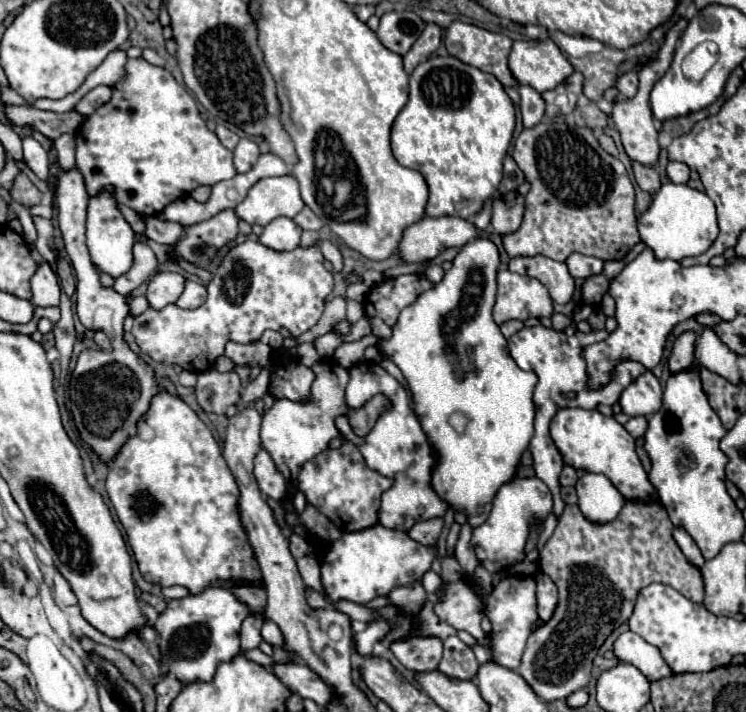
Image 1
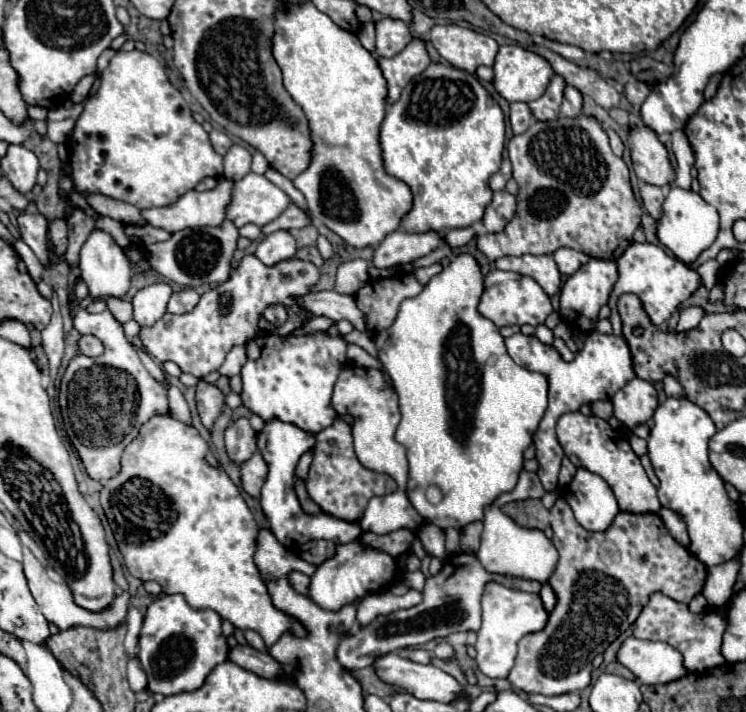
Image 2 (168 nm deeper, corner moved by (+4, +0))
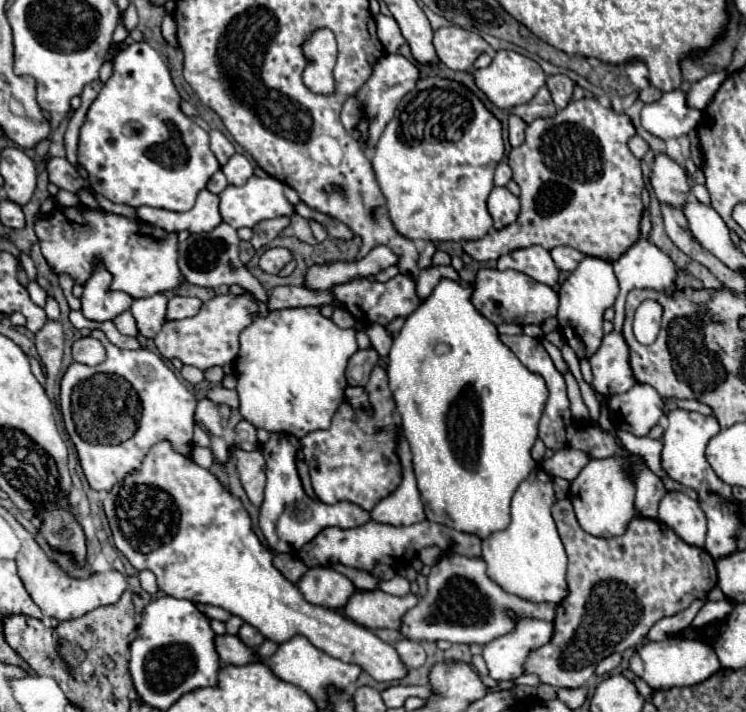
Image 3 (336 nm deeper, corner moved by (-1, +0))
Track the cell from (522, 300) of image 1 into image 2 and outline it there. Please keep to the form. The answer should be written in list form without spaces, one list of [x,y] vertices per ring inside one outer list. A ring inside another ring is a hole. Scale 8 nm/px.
[[[493,269],[485,275],[485,291],[481,295],[479,313],[489,321],[493,321],[497,327],[523,325],[523,323],[537,327],[547,319],[551,311],[553,311],[551,301],[535,279],[513,271],[499,271],[499,269]]]

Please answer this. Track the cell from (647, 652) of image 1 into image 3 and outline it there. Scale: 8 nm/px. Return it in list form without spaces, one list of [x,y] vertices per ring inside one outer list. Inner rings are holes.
[[[670,637],[664,641],[648,641],[638,647],[630,659],[630,669],[642,677],[652,689],[666,691],[672,687],[696,685],[720,669],[720,661],[710,645],[704,641],[690,641],[684,637]]]

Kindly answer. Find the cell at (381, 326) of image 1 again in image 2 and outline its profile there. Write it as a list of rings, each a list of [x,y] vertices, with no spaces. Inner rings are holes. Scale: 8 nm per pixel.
[[[317,291],[297,297],[297,303],[303,311],[311,315],[323,315],[333,321],[347,319],[355,325],[355,329],[365,331],[365,319],[363,313],[359,313],[355,299],[351,295],[341,295],[337,291]]]

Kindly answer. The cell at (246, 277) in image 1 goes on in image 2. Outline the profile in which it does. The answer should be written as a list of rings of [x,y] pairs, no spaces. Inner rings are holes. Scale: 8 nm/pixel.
[[[255,255],[241,259],[239,267],[233,271],[231,279],[219,285],[215,291],[207,291],[193,311],[185,315],[165,313],[153,327],[141,329],[141,341],[157,361],[173,361],[181,371],[195,377],[203,377],[217,371],[225,355],[235,345],[245,345],[251,337],[259,333],[259,315],[267,305],[281,303],[291,311],[301,311],[291,297],[299,293],[309,293],[309,289],[319,281],[319,269],[309,261],[281,261],[273,267],[263,265]]]

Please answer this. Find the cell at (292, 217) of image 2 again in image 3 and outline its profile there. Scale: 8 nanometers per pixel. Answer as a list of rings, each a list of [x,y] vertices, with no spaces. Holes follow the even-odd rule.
[[[276,217],[276,219],[260,221],[254,227],[254,237],[252,237],[250,243],[254,245],[254,249],[260,249],[262,245],[276,239],[276,235],[280,235],[288,225],[290,225],[290,217]]]

